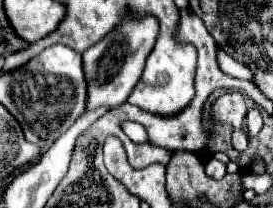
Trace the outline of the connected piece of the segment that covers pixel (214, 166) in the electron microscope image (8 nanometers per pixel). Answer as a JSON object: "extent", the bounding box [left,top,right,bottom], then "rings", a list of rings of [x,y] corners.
{"extent":[204,157,226,179],"rings":[[[210,157],[210,159],[204,161],[204,169],[206,169],[206,175],[212,177],[212,179],[222,179],[226,175],[226,165],[220,163],[220,161],[216,161],[214,157]]]}

